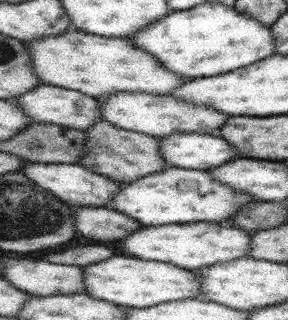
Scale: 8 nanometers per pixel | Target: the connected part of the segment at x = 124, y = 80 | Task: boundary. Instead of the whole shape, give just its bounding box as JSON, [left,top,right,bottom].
[25,27,189,99]

